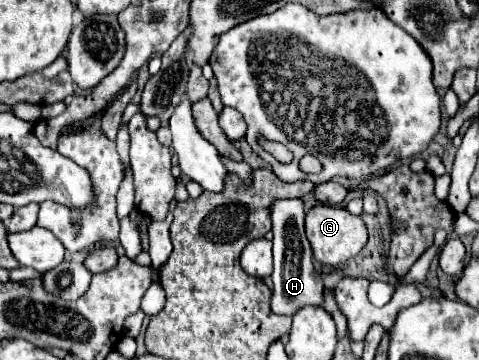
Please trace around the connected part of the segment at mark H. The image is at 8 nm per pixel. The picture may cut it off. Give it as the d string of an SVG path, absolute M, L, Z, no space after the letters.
M302 199L276 201L272 205L272 233L274 233L274 271L272 271L272 301L270 307L278 315L294 315L306 305L322 305L324 283L312 265L312 249L304 233Z

